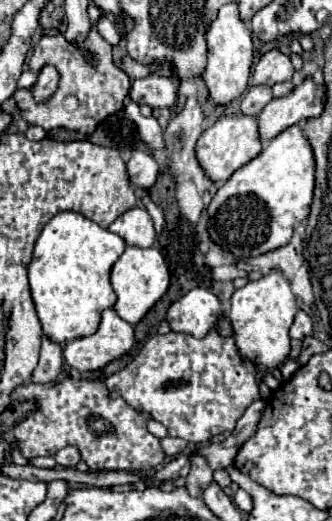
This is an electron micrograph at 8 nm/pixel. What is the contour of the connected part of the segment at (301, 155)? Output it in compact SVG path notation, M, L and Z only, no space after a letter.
M300 123L270 139L264 151L240 167L208 205L210 237L236 257L256 257L290 241L294 225L310 213L314 191L314 153Z

